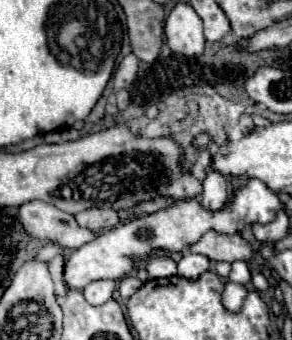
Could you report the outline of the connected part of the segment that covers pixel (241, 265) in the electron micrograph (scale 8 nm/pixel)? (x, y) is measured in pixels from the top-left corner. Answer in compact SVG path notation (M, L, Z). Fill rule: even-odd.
M233 262L233 264L231 264L229 280L231 280L231 282L237 282L237 284L249 284L251 272L249 272L247 264L245 264L245 262Z

